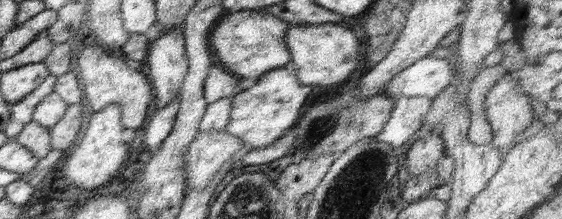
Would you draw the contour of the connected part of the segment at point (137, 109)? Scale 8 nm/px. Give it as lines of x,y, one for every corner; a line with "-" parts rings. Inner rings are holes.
90,45
82,50
74,62
75,72
84,95
84,102
92,107
92,111
100,111
107,105
116,104
121,107
121,122
125,129
134,130
142,127
142,123
148,117
152,101
153,85
150,80
142,74
137,65
133,65
124,57
116,58
110,55
108,49
102,45

